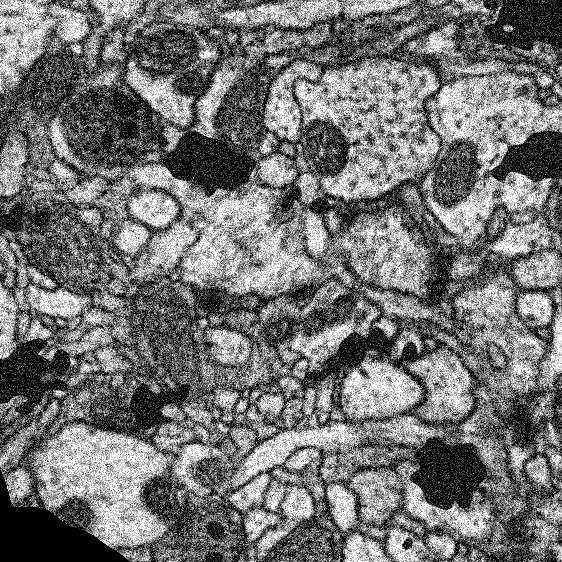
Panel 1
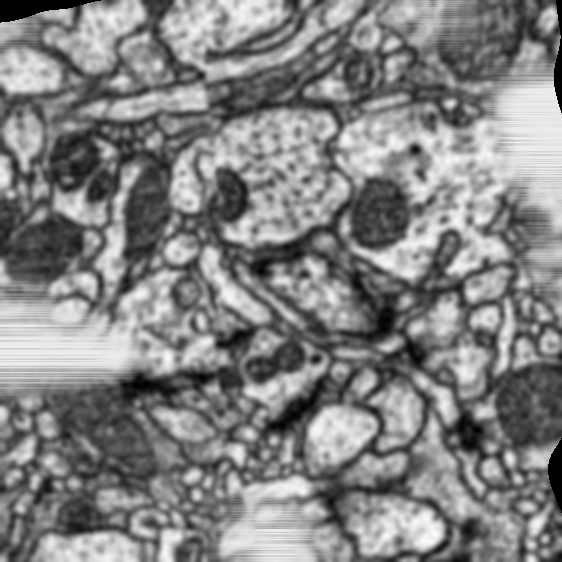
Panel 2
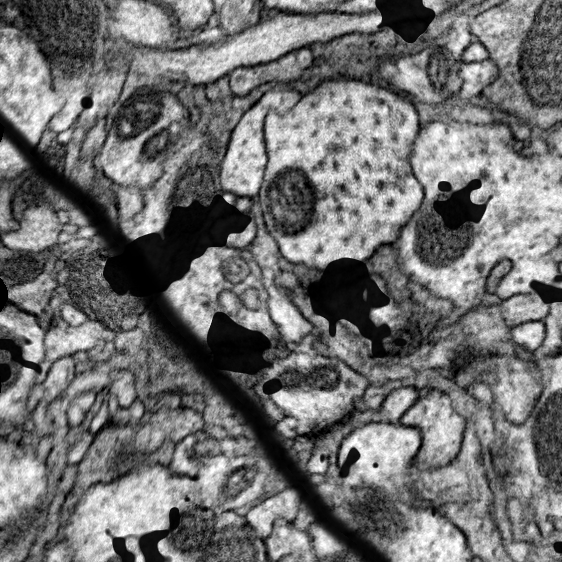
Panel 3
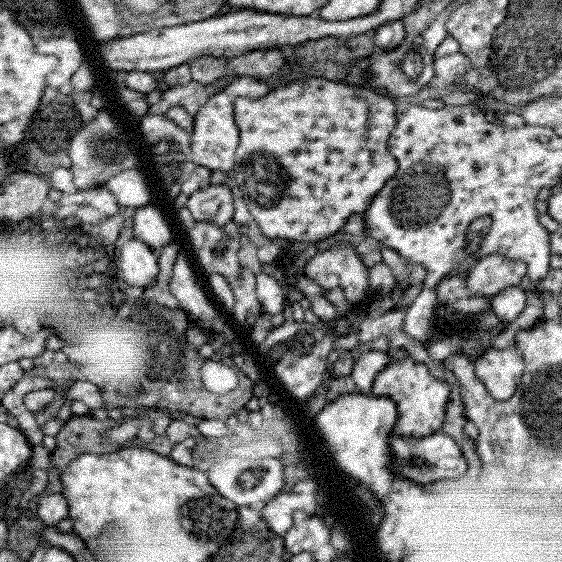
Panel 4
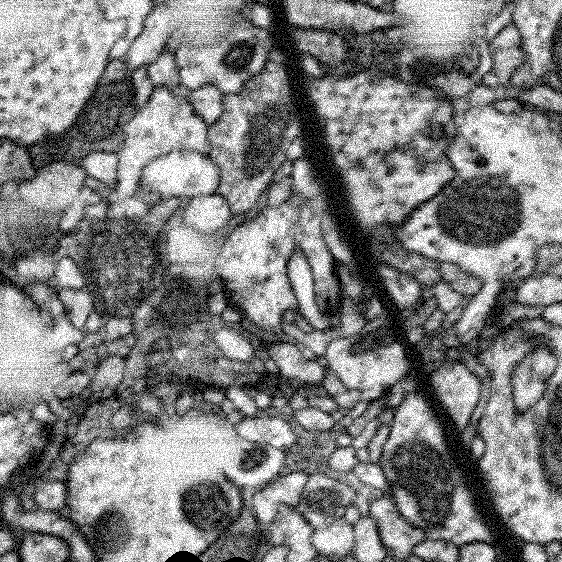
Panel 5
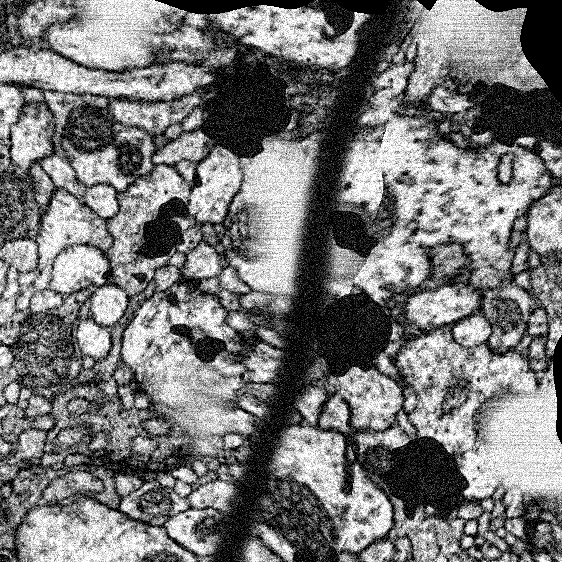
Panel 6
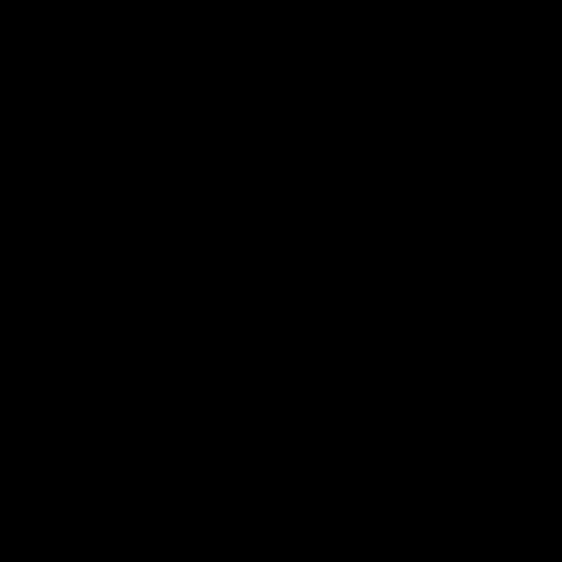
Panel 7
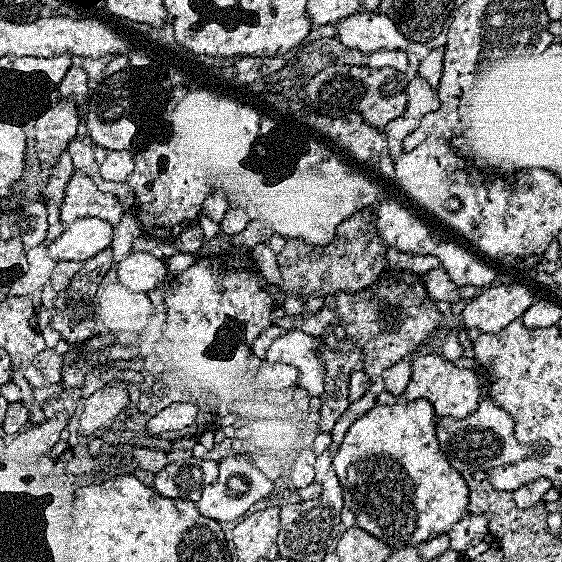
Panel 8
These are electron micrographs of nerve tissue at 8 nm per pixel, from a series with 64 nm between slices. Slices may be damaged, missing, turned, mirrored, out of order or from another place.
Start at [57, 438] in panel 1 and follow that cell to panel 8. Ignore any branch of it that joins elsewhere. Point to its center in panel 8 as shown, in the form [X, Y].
[151, 560]

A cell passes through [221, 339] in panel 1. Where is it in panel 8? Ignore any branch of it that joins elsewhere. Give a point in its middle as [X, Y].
[271, 377]

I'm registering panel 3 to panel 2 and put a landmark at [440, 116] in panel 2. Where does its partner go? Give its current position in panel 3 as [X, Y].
[510, 143]

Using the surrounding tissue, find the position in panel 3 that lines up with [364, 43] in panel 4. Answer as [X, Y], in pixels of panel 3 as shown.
[386, 39]

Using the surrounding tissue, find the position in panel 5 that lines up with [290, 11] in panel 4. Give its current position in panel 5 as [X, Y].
[359, 1]

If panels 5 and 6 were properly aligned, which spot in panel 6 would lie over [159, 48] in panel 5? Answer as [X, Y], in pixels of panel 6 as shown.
[44, 142]

